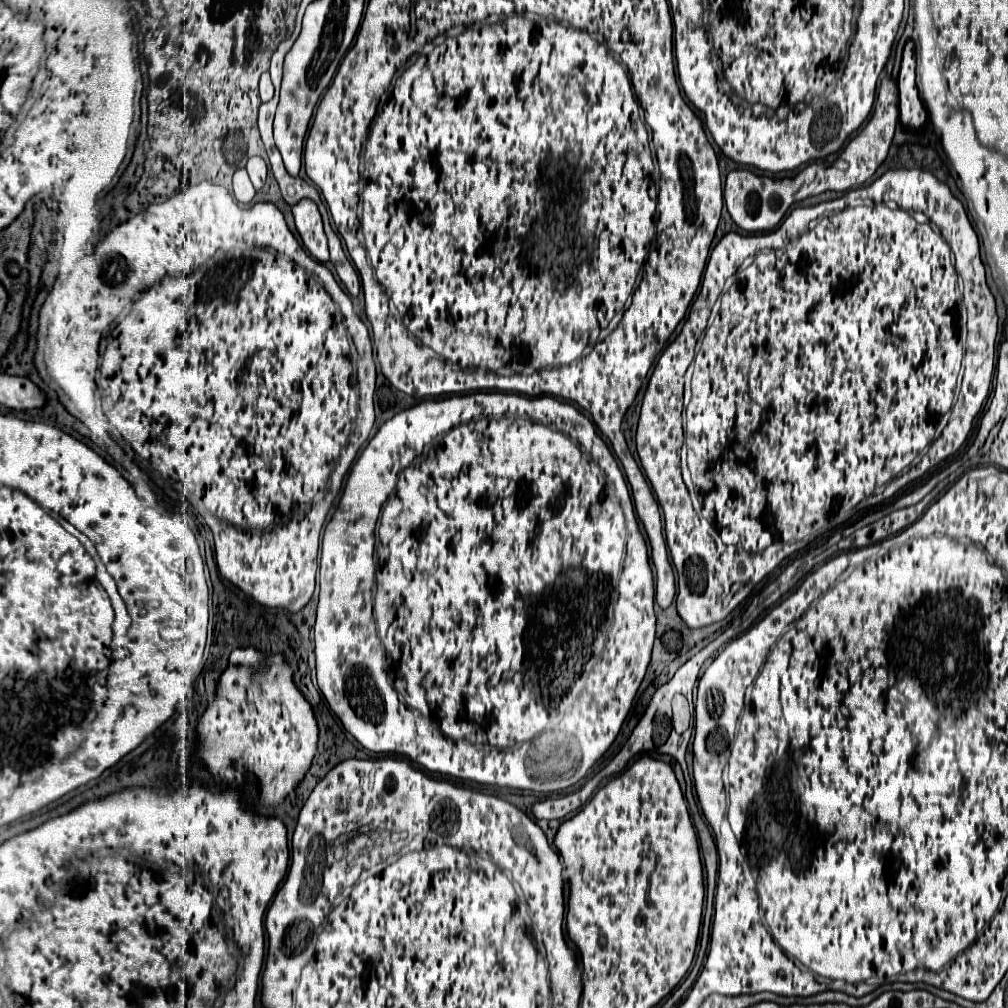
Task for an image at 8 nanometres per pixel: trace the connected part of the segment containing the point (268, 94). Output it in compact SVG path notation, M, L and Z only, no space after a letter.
M264 73L260 77L260 99L262 102L268 102L274 97L274 85L270 81L270 73Z

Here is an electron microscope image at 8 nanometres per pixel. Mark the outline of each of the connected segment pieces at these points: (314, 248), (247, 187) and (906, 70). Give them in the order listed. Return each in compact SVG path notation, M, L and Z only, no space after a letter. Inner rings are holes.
M302 199L298 205L292 207L292 215L296 221L296 231L302 239L302 245L310 251L310 255L326 263L328 261L328 245L326 245L326 235L322 229L322 217L318 213L318 207L310 199Z
M238 169L238 171L234 173L232 183L234 183L234 195L236 195L236 199L238 199L240 203L244 203L244 205L252 203L254 195L256 195L256 189L252 187L252 183L250 183L250 179L248 179L246 169Z
M908 41L904 47L904 55L902 55L902 65L900 65L900 81L898 81L898 89L900 89L900 113L902 117L928 117L926 109L918 97L918 89L914 83L914 43Z

